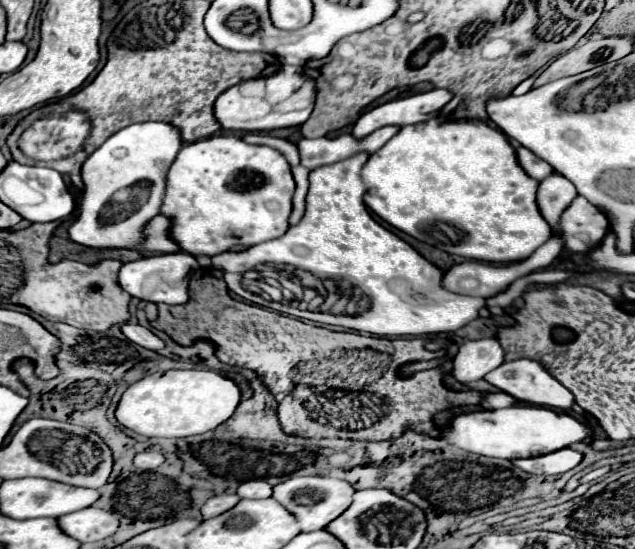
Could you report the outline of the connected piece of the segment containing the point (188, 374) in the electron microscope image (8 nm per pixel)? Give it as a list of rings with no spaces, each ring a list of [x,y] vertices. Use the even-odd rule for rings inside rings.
[[[189,369],[189,371],[153,373],[127,387],[127,391],[119,399],[115,417],[123,427],[143,437],[177,439],[177,437],[201,435],[225,423],[235,413],[239,399],[241,399],[239,387],[231,379],[215,371]]]

